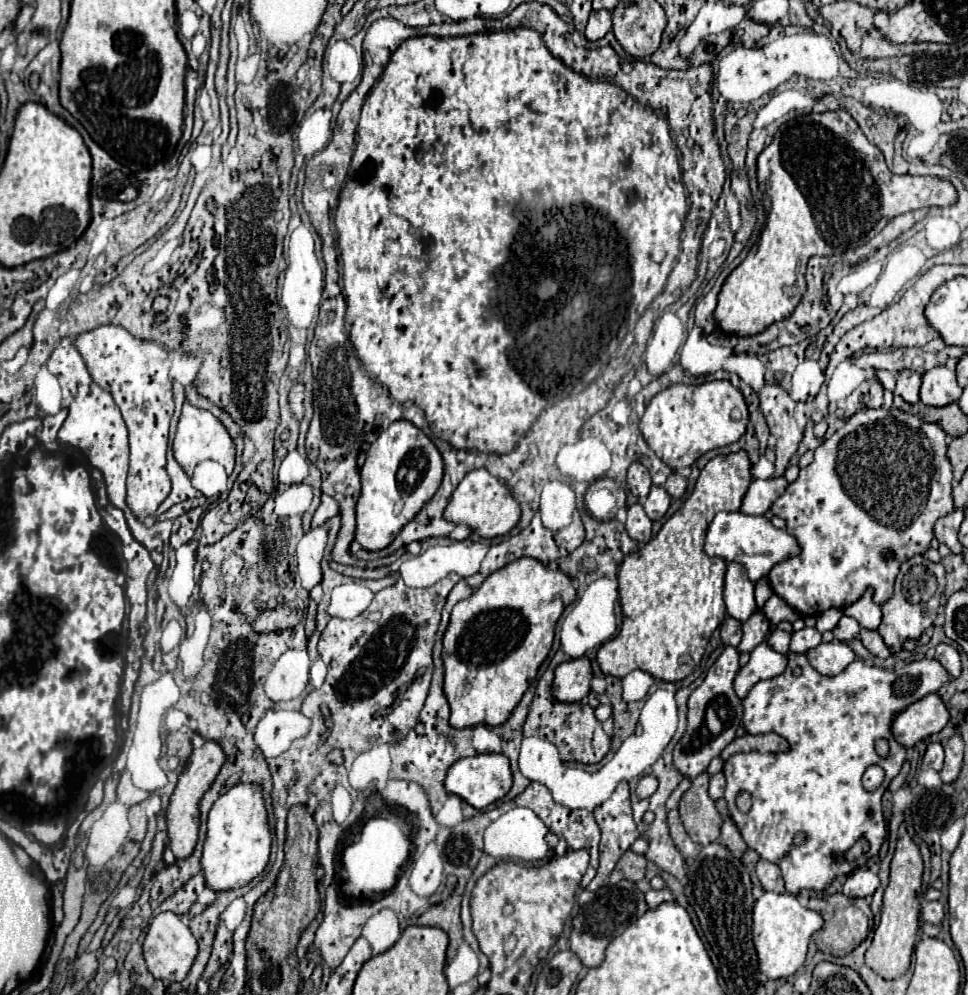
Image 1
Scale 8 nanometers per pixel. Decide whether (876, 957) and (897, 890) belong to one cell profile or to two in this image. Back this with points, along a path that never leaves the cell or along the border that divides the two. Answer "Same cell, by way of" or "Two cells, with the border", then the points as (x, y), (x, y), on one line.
Same cell, by way of (885, 955), (894, 905)

